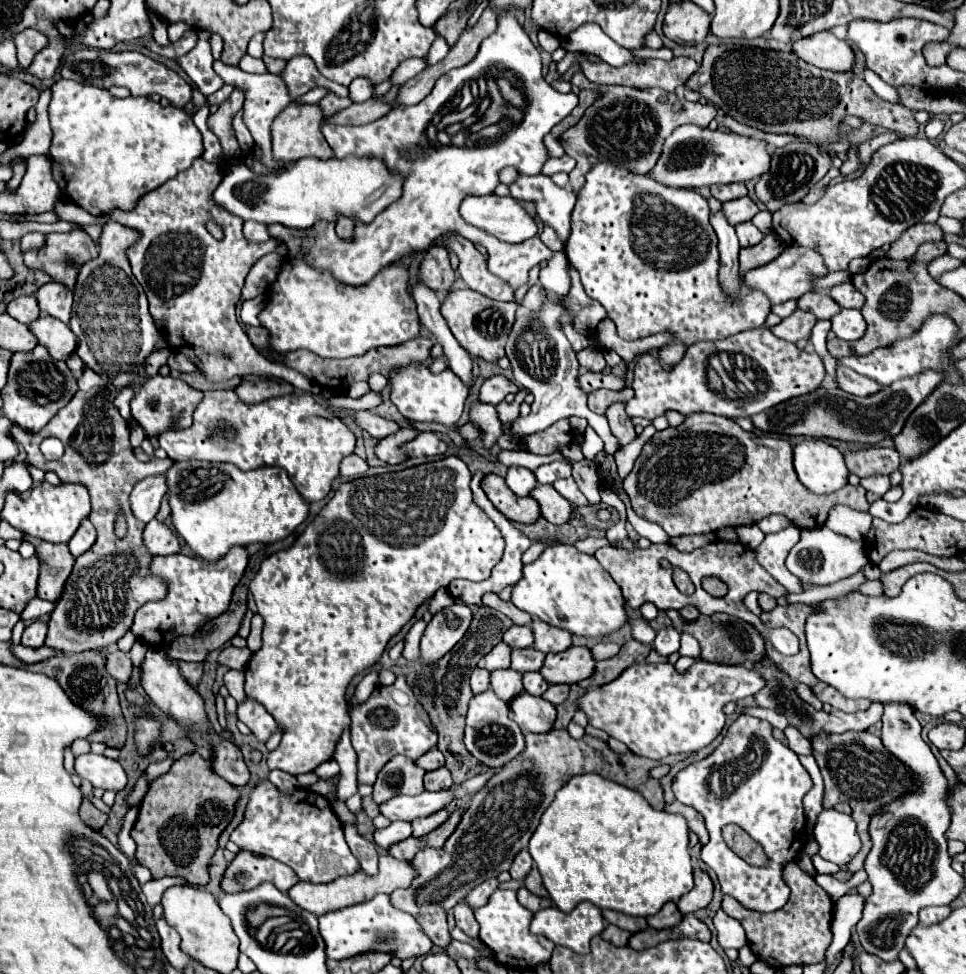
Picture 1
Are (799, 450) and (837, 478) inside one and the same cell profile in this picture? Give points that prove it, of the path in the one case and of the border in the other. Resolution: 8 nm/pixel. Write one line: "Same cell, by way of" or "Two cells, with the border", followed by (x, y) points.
Same cell, by way of (819, 467)

